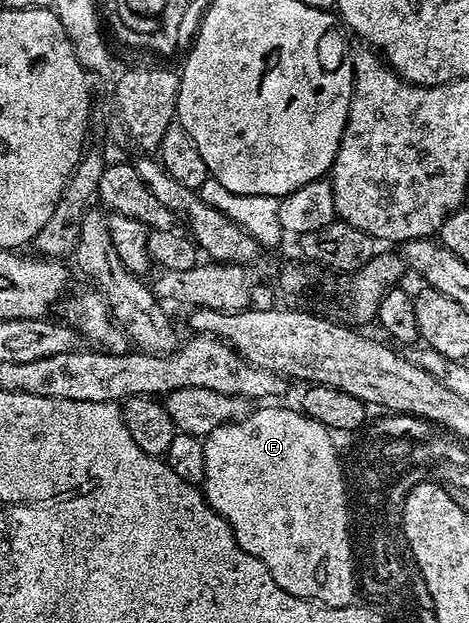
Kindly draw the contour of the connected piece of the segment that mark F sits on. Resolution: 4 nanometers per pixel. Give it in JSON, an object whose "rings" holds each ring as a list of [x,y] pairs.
{"rings":[[[275,405],[256,406],[245,418],[239,419],[236,423],[221,425],[203,439],[205,481],[201,485],[201,490],[206,506],[212,507],[216,516],[230,525],[231,532],[235,534],[235,540],[241,549],[245,549],[245,553],[257,557],[262,566],[271,570],[273,581],[285,593],[298,599],[308,599],[311,603],[318,603],[321,607],[350,607],[356,602],[357,597],[350,592],[351,565],[348,563],[347,537],[344,531],[343,486],[340,486],[340,475],[336,470],[335,455],[332,454],[331,449],[336,440],[332,432],[303,414],[302,410],[295,408],[294,411],[291,407],[271,406]]]}

